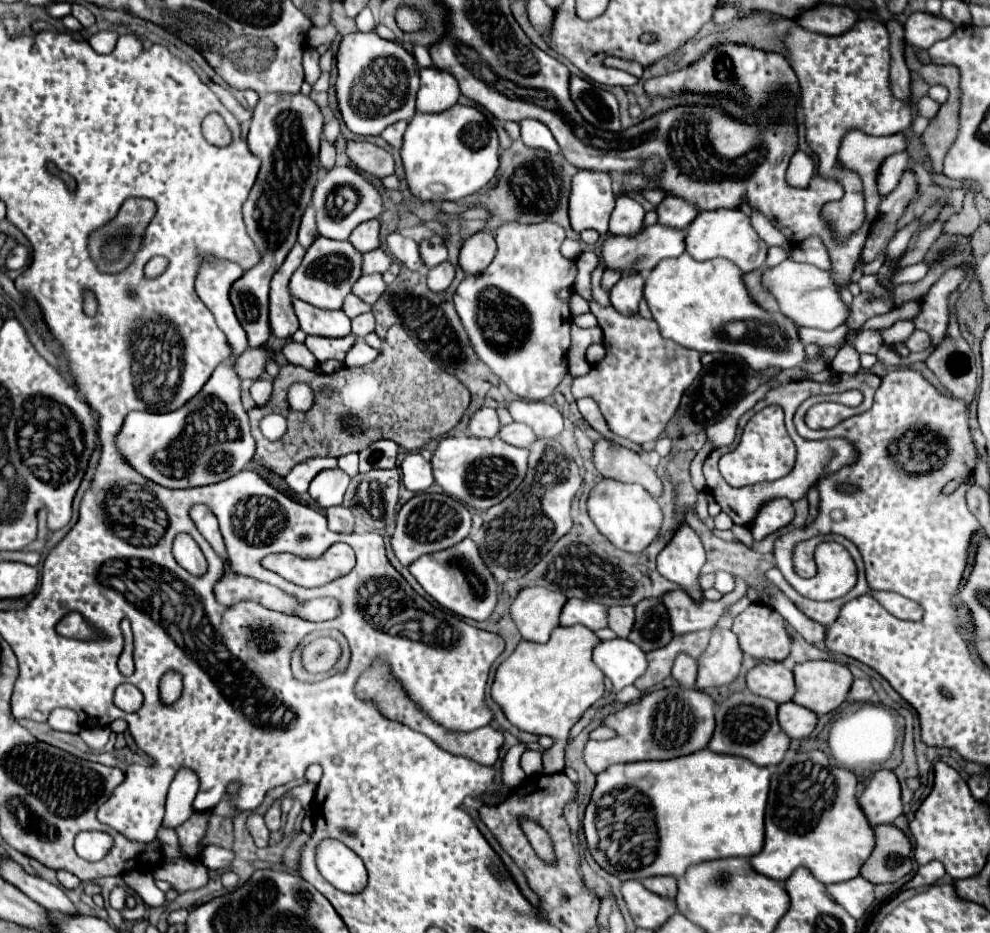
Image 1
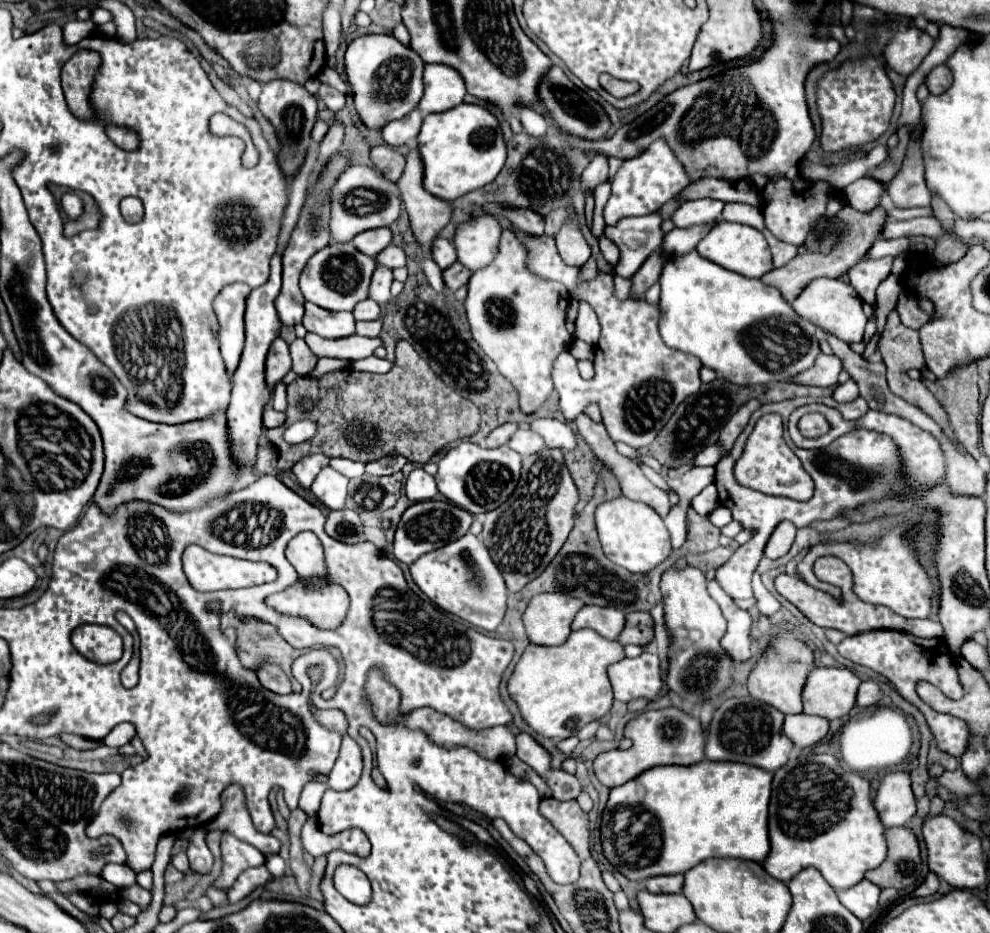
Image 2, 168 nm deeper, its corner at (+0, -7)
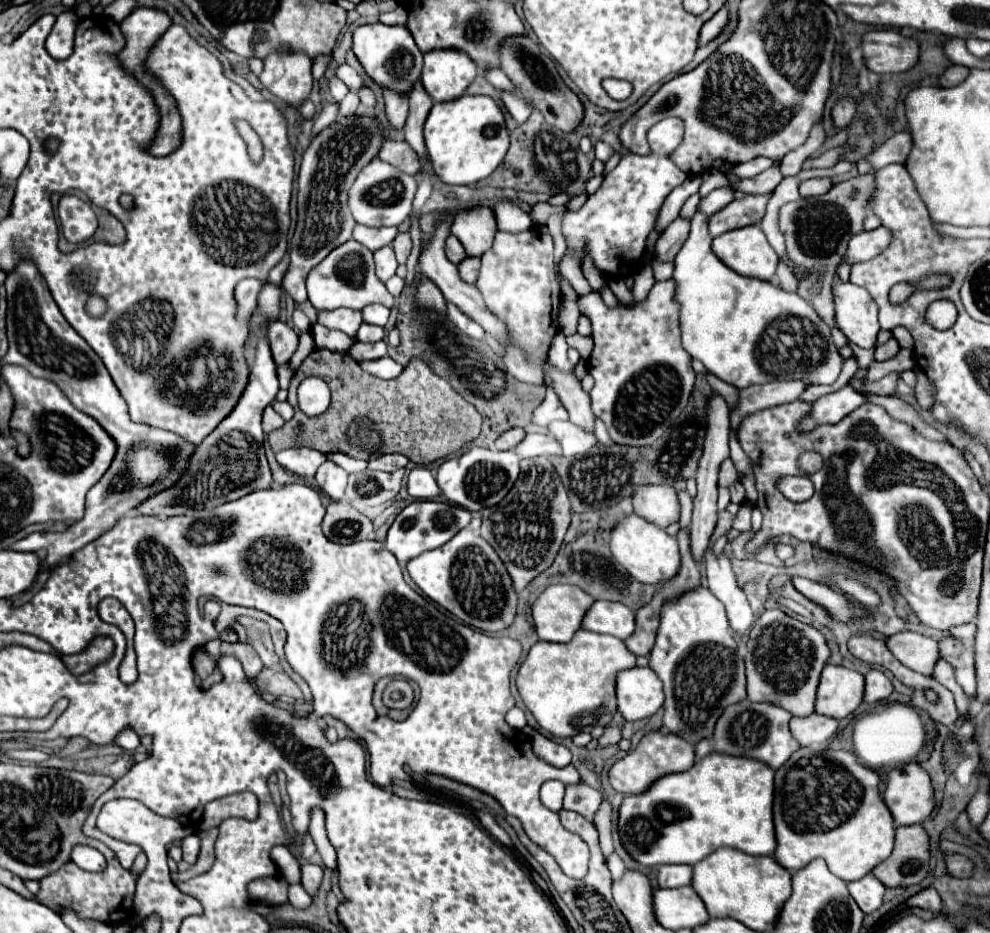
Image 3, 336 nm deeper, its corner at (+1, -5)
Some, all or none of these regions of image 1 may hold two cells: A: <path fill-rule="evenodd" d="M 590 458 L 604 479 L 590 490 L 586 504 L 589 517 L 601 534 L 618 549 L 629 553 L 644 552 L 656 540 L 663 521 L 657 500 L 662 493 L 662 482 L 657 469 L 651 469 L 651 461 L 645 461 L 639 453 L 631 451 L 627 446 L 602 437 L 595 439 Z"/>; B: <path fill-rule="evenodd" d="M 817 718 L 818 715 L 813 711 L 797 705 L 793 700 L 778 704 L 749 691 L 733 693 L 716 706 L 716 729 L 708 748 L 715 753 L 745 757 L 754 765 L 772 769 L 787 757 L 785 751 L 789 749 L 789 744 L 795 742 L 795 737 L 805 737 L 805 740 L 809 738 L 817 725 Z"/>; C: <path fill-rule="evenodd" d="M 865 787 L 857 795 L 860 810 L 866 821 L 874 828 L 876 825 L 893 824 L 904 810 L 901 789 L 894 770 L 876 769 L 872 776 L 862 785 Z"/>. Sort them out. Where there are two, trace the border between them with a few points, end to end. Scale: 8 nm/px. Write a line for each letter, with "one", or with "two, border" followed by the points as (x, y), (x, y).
A: two, border (604, 478), (608, 477), (622, 482), (638, 483), (656, 499)
B: two, border (778, 704), (776, 712), (777, 722), (792, 741)
C: one

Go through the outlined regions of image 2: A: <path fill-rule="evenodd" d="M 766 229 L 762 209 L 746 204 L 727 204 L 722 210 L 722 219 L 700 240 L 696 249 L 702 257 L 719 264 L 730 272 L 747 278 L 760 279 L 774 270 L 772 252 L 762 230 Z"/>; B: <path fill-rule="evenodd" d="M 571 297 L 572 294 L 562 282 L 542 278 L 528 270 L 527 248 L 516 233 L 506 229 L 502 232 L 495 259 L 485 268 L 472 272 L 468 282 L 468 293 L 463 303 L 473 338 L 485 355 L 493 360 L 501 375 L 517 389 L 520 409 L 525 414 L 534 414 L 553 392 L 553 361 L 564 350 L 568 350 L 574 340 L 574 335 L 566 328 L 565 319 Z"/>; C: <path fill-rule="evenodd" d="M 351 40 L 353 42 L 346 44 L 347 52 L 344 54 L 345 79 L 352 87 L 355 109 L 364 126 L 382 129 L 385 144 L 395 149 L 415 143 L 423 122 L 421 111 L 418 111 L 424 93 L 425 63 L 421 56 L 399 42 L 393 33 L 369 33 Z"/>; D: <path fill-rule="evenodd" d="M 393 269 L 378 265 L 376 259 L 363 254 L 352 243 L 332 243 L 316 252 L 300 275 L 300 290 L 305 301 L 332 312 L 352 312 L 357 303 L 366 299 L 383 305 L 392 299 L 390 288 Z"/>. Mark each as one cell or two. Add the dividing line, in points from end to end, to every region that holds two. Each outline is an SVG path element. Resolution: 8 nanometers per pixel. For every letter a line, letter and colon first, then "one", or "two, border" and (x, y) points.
A: two, border (722, 219), (748, 224), (761, 231)
B: one
C: two, border (417, 108), (414, 107), (402, 117), (391, 119), (381, 128)
D: two, border (377, 264), (372, 271), (368, 287), (370, 298)

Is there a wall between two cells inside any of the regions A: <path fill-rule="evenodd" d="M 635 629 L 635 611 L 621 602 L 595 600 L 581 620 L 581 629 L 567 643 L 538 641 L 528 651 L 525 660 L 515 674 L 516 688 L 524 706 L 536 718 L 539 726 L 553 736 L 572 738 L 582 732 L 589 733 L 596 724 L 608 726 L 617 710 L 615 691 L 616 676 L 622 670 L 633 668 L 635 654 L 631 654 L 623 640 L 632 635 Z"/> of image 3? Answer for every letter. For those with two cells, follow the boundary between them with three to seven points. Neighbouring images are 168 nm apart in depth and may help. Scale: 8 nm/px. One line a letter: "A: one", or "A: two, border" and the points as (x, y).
A: two, border (581, 629), (613, 635), (622, 641)

